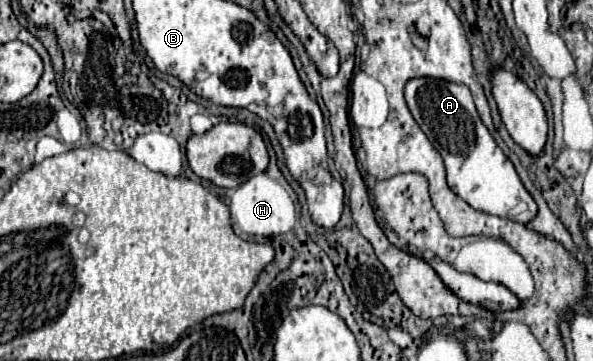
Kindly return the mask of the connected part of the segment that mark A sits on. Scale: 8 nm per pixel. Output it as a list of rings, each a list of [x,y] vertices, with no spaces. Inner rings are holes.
[[[430,77],[410,79],[406,83],[406,103],[420,129],[442,155],[448,173],[448,187],[454,193],[458,193],[474,209],[498,217],[506,217],[510,209],[524,201],[526,215],[522,215],[520,223],[530,223],[536,217],[538,205],[524,189],[512,161],[502,153],[490,131],[478,117],[468,87]]]

